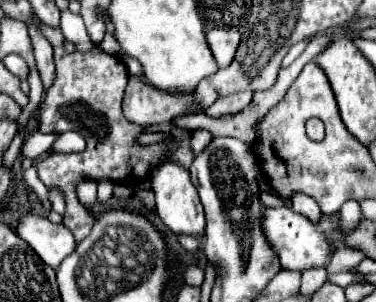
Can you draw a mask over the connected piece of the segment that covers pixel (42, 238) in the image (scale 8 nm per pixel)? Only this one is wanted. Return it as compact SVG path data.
M32 211L22 213L16 233L54 269L76 249L72 233L62 223L56 225Z

